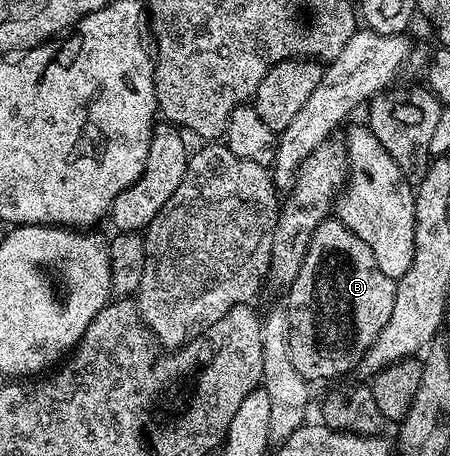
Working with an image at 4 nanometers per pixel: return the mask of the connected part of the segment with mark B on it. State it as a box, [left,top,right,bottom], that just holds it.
[286,218,396,382]

